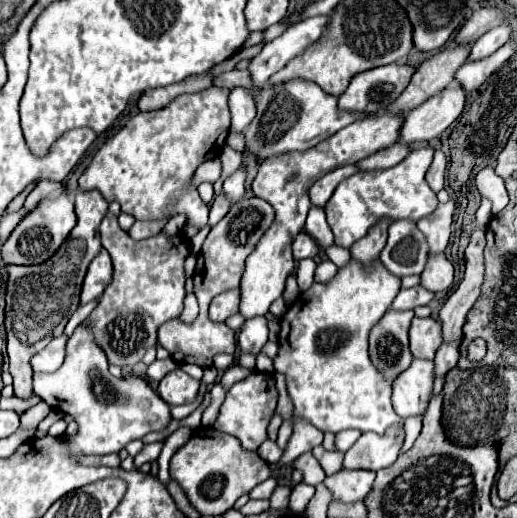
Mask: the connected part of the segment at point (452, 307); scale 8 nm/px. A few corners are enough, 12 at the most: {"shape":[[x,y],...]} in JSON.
{"shape":[[484,231],[464,251],[464,277],[440,309],[444,341],[462,333],[484,283]]}

